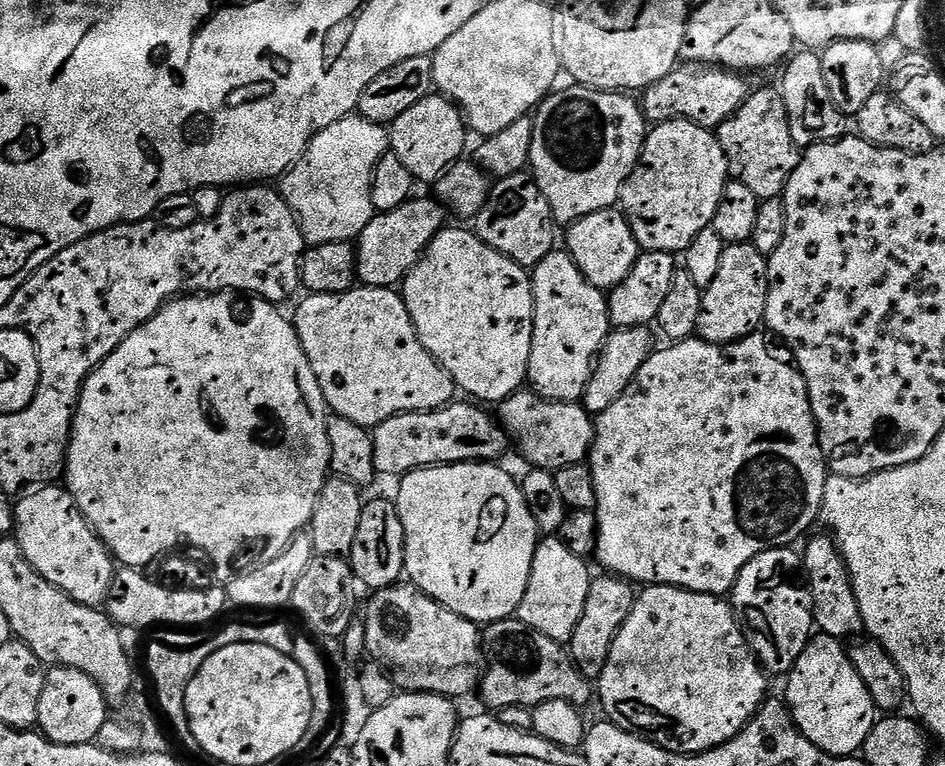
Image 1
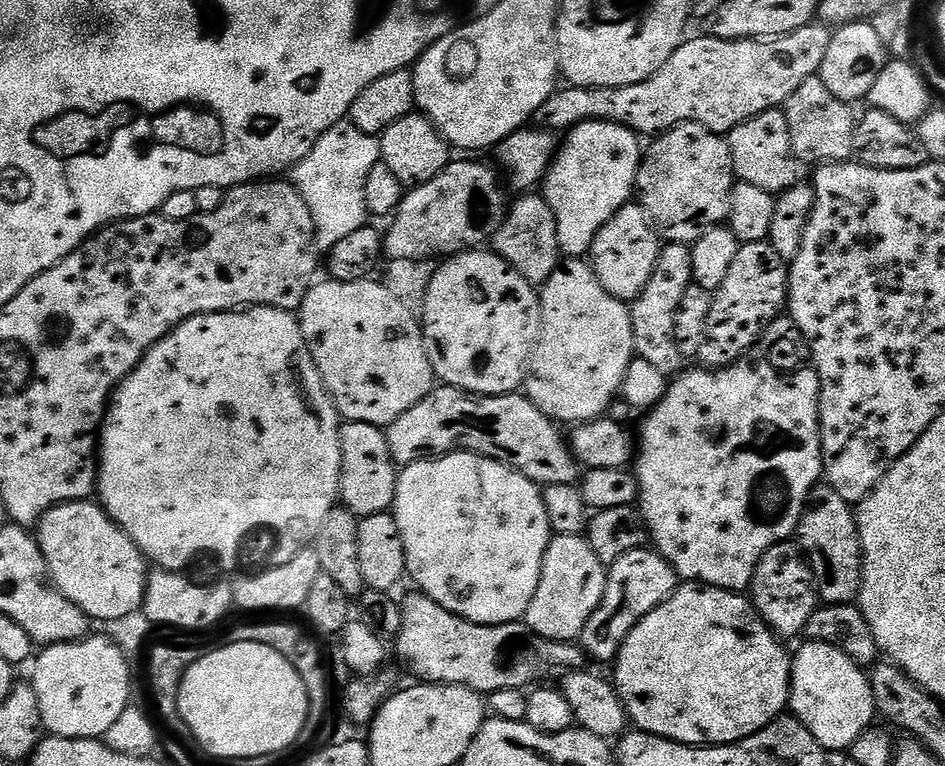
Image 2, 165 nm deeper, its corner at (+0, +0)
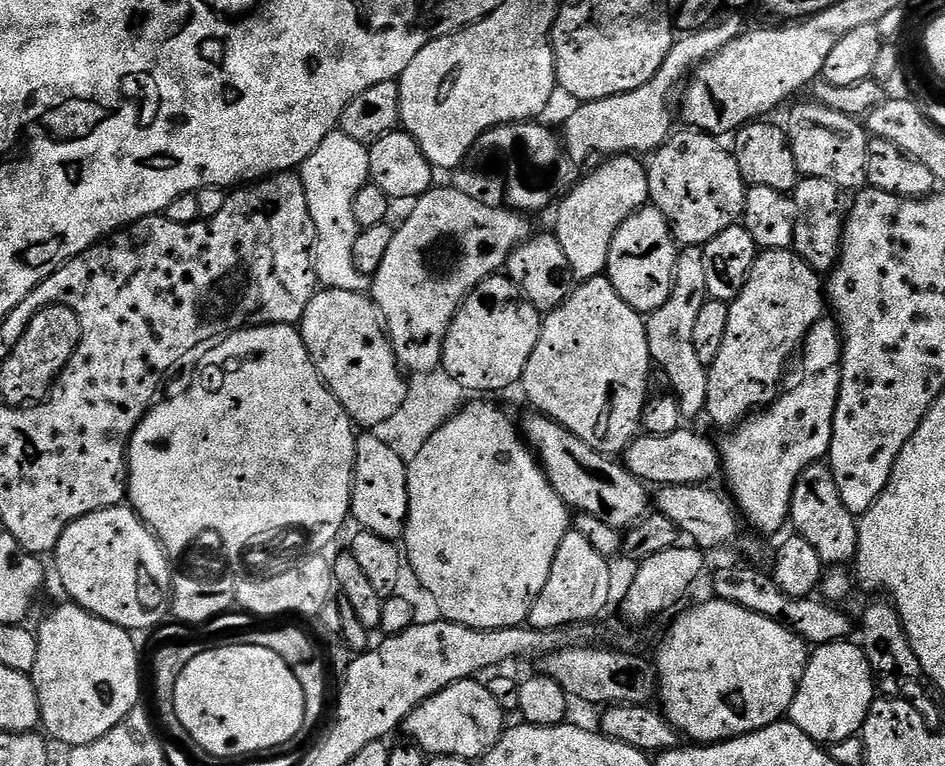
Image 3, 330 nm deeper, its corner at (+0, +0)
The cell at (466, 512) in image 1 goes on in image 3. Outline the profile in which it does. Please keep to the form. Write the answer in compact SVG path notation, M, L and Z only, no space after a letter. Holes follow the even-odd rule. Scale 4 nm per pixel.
M476 398L473 400L476 400L473 404L471 404L471 402L465 403L451 419L445 421L443 426L437 429L434 435L425 442L424 446L422 446L422 450L418 453L418 458L414 458L412 463L408 464L408 520L404 524L402 548L406 553L407 563L408 560L412 563L413 574L420 579L421 586L432 595L433 602L440 607L439 615L443 617L443 619L451 620L454 624L465 624L467 628L481 628L482 630L489 632L490 630L498 630L499 628L518 628L527 621L530 610L532 609L532 604L538 598L538 594L542 594L542 586L546 586L546 578L550 578L550 566L554 566L554 554L558 554L558 546L562 546L562 538L570 530L570 509L568 505L565 504L563 498L561 498L554 490L554 486L550 486L548 475L544 473L543 467L538 463L536 457L532 455L528 445L524 443L517 425L516 428L512 425L511 418L508 417L498 405L491 404L491 402L488 401L491 399Z

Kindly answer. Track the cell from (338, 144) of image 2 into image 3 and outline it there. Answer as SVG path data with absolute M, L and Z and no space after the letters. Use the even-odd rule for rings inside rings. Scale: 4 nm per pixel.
M339 130L329 132L328 137L304 159L298 169L316 231L312 261L316 267L316 279L324 288L363 293L369 291L369 277L363 276L358 266L354 266L354 238L358 238L361 229L358 222L354 222L354 198L358 190L369 183L369 170L368 148Z

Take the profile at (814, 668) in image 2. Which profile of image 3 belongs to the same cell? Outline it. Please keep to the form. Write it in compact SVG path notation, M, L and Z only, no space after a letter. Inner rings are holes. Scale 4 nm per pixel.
M856 642L821 644L809 655L787 719L821 746L831 746L857 735L872 701L877 699L877 681L863 648Z

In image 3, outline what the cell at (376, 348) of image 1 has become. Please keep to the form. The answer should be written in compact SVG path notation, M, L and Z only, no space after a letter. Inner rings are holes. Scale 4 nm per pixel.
M333 288L317 291L306 306L304 317L300 319L298 327L318 374L328 385L328 389L338 398L346 414L361 429L374 430L380 422L384 422L398 410L408 390L406 376L396 360L392 341L388 339L382 317L375 303L365 293Z

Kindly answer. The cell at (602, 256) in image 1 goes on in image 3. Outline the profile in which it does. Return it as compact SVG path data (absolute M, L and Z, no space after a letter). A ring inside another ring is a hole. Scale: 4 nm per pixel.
M655 206L639 208L614 234L610 242L608 281L635 312L647 314L658 310L670 298L678 245L672 235L672 226Z

